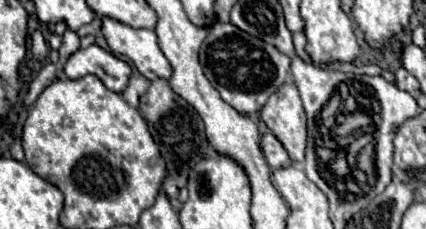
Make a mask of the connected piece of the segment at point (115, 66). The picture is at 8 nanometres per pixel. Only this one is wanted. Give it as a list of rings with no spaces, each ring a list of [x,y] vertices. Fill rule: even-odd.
[[[92,44],[88,48],[80,48],[68,58],[64,66],[64,74],[70,80],[84,78],[86,74],[94,74],[102,80],[102,84],[108,90],[122,94],[124,88],[128,86],[128,78],[132,70],[126,62],[122,62],[114,54],[102,50],[98,44]]]

